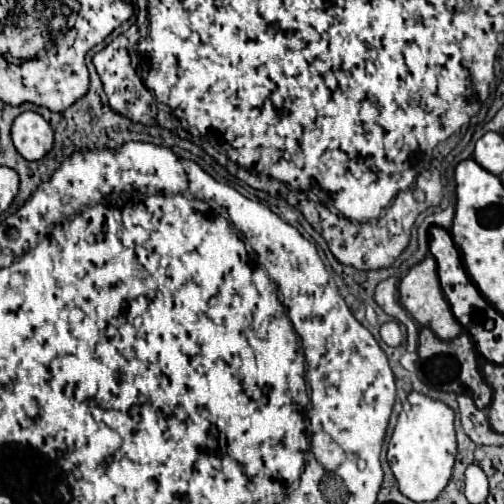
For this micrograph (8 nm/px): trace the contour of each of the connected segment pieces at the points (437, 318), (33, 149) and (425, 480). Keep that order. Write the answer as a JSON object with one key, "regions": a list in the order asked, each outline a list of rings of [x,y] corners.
{"regions":[[[[428,255],[422,263],[414,265],[400,281],[400,301],[406,307],[406,311],[422,325],[422,327],[430,327],[440,339],[454,339],[462,333],[462,325],[458,325],[458,321],[454,319],[454,313],[444,297],[444,291],[440,287],[440,279],[436,273],[436,259],[432,255]]],[[[26,111],[12,125],[12,141],[24,159],[38,161],[52,149],[54,131],[42,115]]],[[[412,391],[404,401],[404,409],[394,427],[388,447],[388,463],[406,497],[412,501],[434,501],[448,485],[456,463],[454,409],[444,401]]]]}

